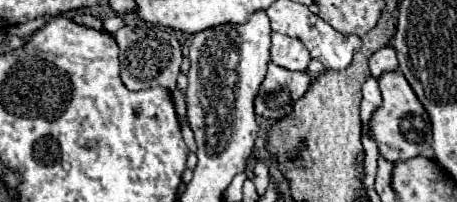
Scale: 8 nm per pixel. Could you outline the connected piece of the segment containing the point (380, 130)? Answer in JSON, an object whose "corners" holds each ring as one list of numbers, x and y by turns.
{"corners":[[401,71,383,73,379,77,379,91,383,95,381,107,373,115,371,133,379,145,379,153,389,161,407,161,409,157,423,155,423,151,431,149,431,121,425,113,425,107,413,93,411,85,405,81]]}

